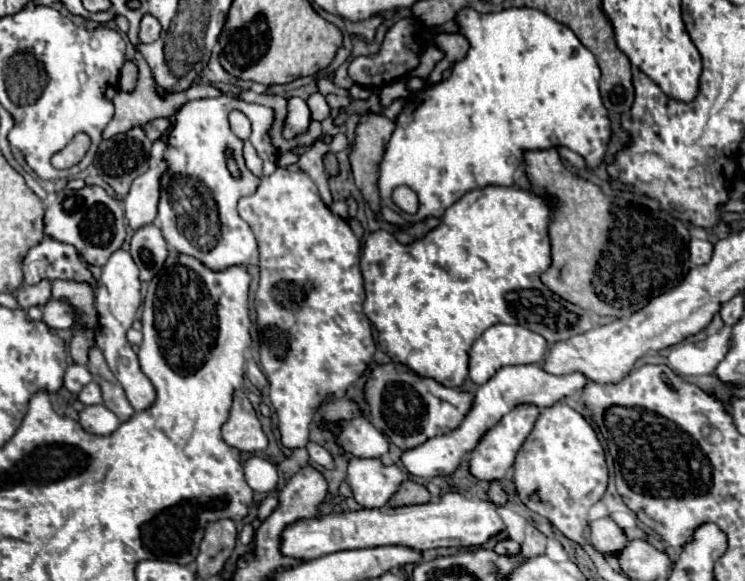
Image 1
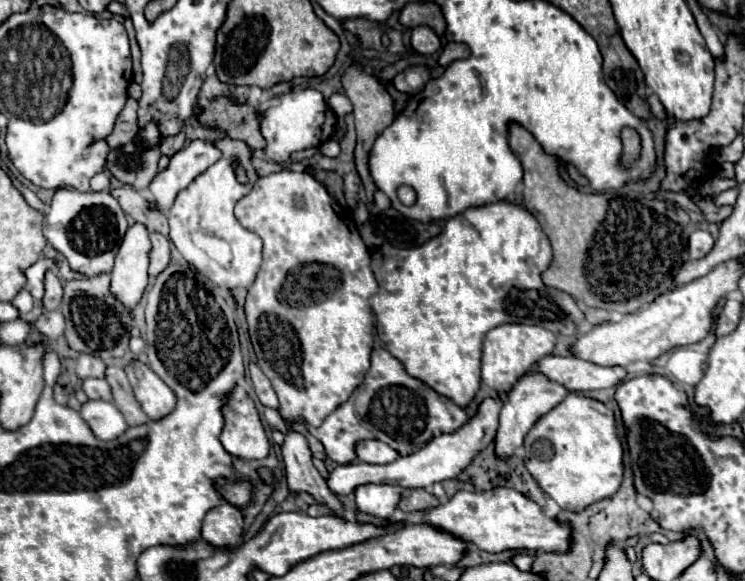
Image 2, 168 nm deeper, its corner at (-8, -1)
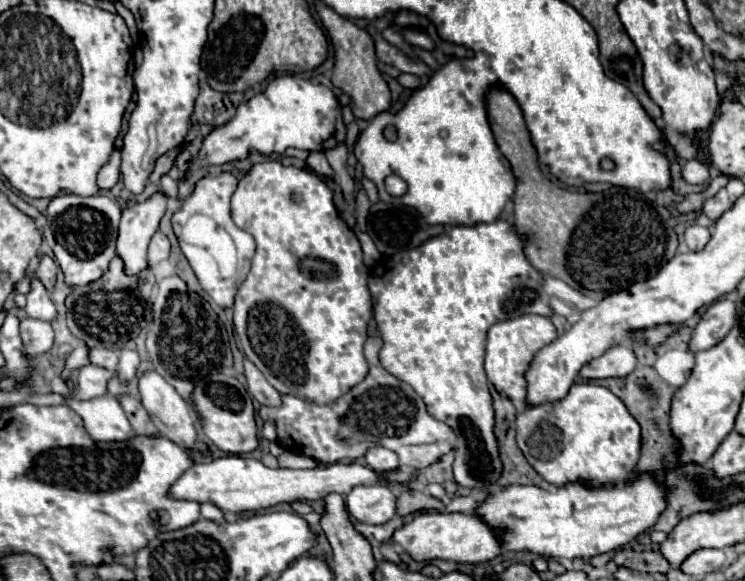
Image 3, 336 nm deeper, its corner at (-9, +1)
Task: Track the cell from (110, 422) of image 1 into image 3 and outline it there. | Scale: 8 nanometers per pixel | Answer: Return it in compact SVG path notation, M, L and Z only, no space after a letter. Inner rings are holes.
M112 396L92 398L92 400L70 400L68 398L66 404L82 416L84 428L88 430L92 440L124 442L134 436L134 430L120 402Z

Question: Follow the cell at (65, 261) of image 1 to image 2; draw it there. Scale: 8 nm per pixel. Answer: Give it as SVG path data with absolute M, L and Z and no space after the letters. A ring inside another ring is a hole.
M41 258L41 260L37 260L33 266L29 266L29 268L25 270L27 284L29 284L29 292L31 292L33 300L41 302L41 298L43 298L43 274L45 274L49 268L53 268L53 266L55 266L53 260Z

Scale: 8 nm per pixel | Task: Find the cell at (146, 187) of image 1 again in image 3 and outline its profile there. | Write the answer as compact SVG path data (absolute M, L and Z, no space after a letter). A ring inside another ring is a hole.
M278 76L268 84L266 92L256 94L246 104L240 104L230 122L214 128L202 140L198 156L190 162L190 166L214 166L230 160L242 160L252 148L260 154L284 154L286 148L324 152L342 144L344 136L346 126L342 122L342 106L330 88L312 84L298 76Z

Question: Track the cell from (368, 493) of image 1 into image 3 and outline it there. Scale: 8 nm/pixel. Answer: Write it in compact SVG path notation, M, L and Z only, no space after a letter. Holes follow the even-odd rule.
M356 486L346 496L350 516L366 524L386 524L396 514L396 494L388 486Z

